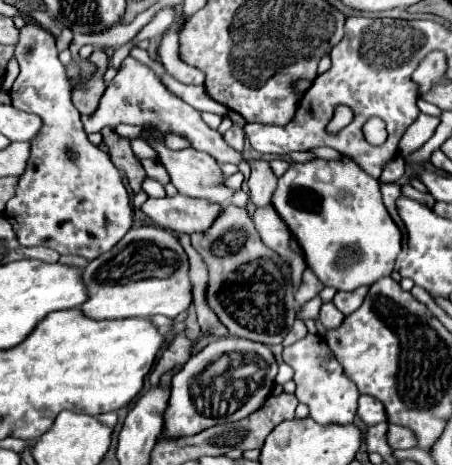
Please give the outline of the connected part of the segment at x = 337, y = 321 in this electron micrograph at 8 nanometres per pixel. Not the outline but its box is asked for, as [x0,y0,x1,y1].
[319,303,343,331]

